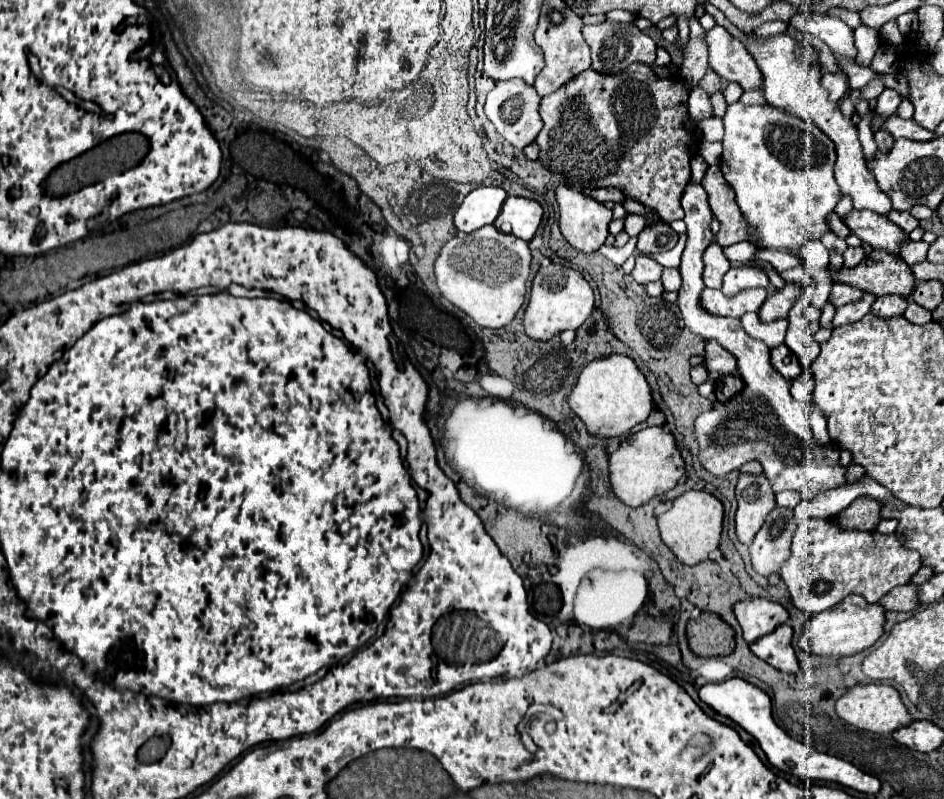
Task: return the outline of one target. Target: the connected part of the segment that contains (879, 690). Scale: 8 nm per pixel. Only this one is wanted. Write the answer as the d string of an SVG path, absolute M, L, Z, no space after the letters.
M857 684L853 688L849 688L835 704L837 714L851 726L861 728L861 730L869 730L875 734L883 734L889 736L893 734L897 728L909 726L913 722L913 716L909 714L909 710L905 708L899 692L893 686L885 686L885 684Z

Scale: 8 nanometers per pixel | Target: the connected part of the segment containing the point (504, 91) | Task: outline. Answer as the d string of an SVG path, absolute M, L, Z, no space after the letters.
M503 80L497 82L495 88L487 94L485 100L485 114L487 118L495 124L497 132L515 148L525 148L527 144L531 144L539 130L543 128L543 120L539 114L539 106L541 106L541 96L537 96L537 90L529 84L525 84L525 80Z

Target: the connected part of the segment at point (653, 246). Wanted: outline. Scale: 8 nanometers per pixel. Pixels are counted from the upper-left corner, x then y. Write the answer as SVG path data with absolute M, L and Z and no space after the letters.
M657 222L657 224L649 224L639 236L637 236L637 250L639 252L663 252L663 250L671 250L679 240L679 234L665 222Z

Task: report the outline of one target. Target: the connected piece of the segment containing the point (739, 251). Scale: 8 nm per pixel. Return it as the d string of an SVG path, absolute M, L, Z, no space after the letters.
M743 241L728 247L723 247L725 256L731 262L747 263L753 259L754 254L759 250L754 244Z

